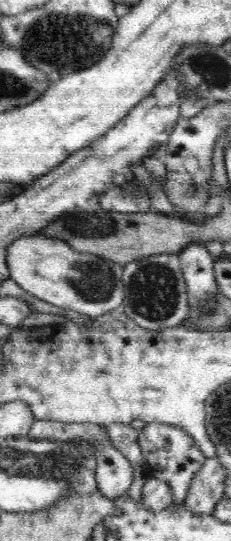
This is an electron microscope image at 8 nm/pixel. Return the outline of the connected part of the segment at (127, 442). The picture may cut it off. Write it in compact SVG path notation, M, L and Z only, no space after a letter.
M112 422L105 428L107 435L111 437L112 444L127 458L133 467L133 482L127 494L133 501L142 500L142 487L145 478L149 476L146 461L143 459L138 440L138 431L130 424Z

